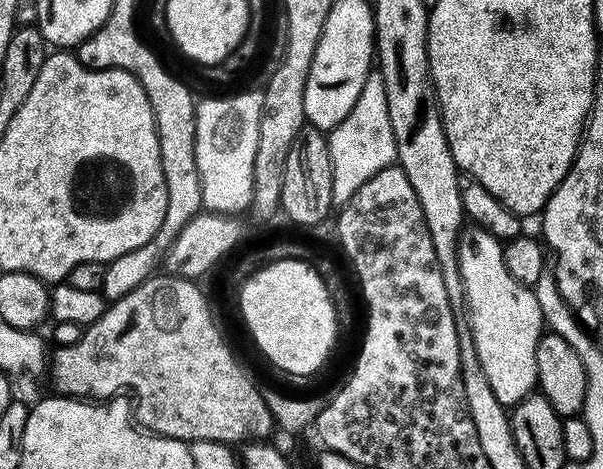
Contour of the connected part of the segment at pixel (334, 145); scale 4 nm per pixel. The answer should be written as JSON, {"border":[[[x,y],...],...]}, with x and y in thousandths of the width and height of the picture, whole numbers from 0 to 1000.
{"border":[[[629,151],[612,156],[589,224],[569,260],[544,281],[542,294],[551,343],[551,433],[554,443],[564,446],[622,369],[657,345],[658,311],[642,232],[640,186]]]}

